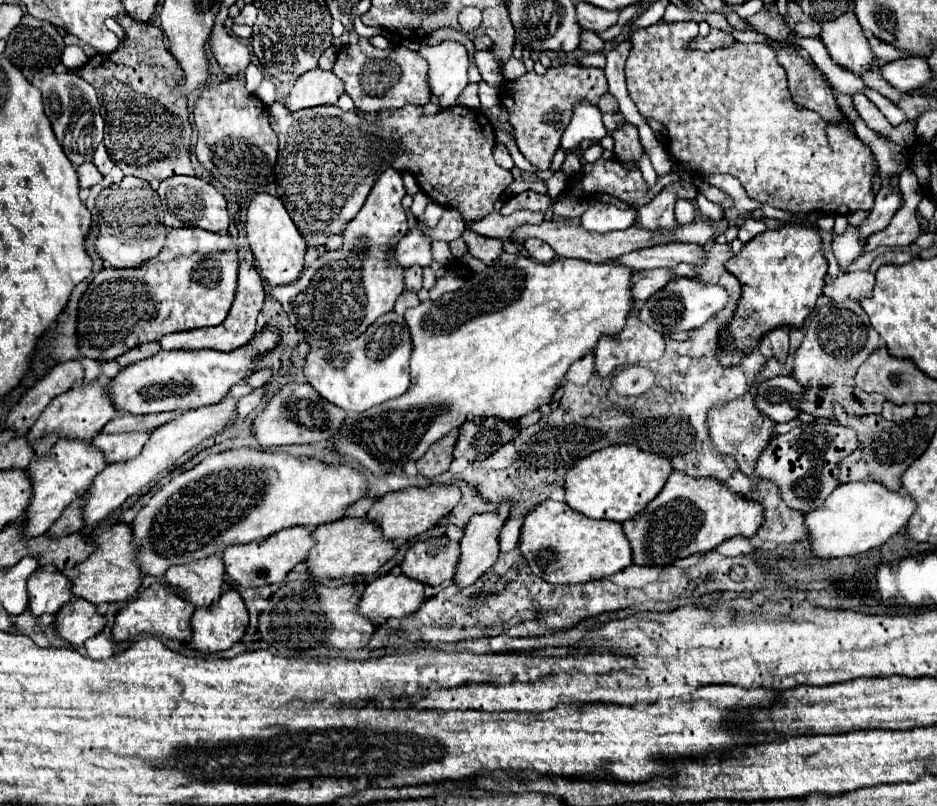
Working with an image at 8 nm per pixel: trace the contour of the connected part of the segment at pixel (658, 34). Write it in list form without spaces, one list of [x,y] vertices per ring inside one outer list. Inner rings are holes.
[[[658,21],[656,25],[638,29],[630,37],[632,49],[624,67],[628,95],[642,115],[666,127],[668,155],[704,179],[716,173],[730,173],[742,183],[748,197],[776,209],[792,209],[794,213],[822,211],[826,215],[850,215],[858,209],[870,211],[874,203],[874,193],[870,191],[870,179],[874,175],[872,151],[852,129],[848,125],[826,125],[818,113],[796,105],[788,93],[786,71],[776,63],[776,55],[768,45],[734,43],[730,49],[704,53],[688,47],[696,35],[696,21]]]

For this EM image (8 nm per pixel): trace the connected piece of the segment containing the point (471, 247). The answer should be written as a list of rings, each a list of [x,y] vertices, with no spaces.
[[[466,229],[466,231],[462,233],[462,239],[466,241],[468,251],[470,251],[474,257],[482,259],[486,265],[494,265],[494,263],[500,259],[500,255],[504,253],[504,241],[502,241],[502,239],[482,237],[482,235],[478,235],[478,233],[470,231],[470,229]]]

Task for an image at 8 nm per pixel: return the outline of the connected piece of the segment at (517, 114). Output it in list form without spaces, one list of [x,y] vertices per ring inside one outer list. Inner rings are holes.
[[[560,65],[546,71],[546,75],[526,73],[516,81],[506,81],[500,87],[500,101],[508,109],[508,121],[516,131],[518,151],[538,169],[550,169],[552,157],[560,147],[560,135],[570,119],[570,107],[578,103],[578,99],[590,99],[590,103],[598,103],[598,99],[608,91],[608,81],[604,69],[600,67],[574,67]]]

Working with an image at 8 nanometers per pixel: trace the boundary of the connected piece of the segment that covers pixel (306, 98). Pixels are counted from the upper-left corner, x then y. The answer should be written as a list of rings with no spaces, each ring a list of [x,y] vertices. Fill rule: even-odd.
[[[314,69],[304,73],[292,87],[286,107],[290,111],[300,111],[318,105],[336,105],[338,97],[344,93],[344,83],[332,71]]]

